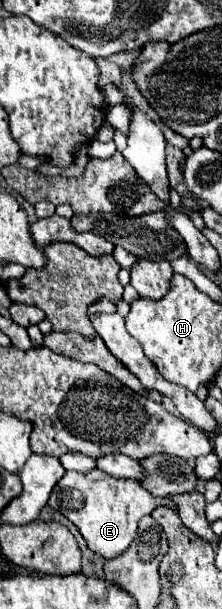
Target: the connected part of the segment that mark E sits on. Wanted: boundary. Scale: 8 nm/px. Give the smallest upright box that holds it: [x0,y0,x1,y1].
[49,469,157,559]

